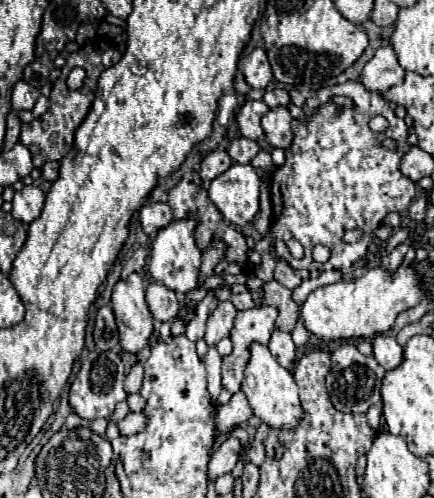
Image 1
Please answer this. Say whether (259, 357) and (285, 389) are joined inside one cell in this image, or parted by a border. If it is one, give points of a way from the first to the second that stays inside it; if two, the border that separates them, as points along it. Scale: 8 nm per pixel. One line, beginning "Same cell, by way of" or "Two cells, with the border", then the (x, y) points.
Same cell, by way of (272, 367), (281, 393)

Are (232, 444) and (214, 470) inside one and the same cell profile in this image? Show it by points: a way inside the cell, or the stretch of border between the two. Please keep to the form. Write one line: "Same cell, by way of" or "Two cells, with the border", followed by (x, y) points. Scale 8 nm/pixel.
Same cell, by way of (224, 456)

